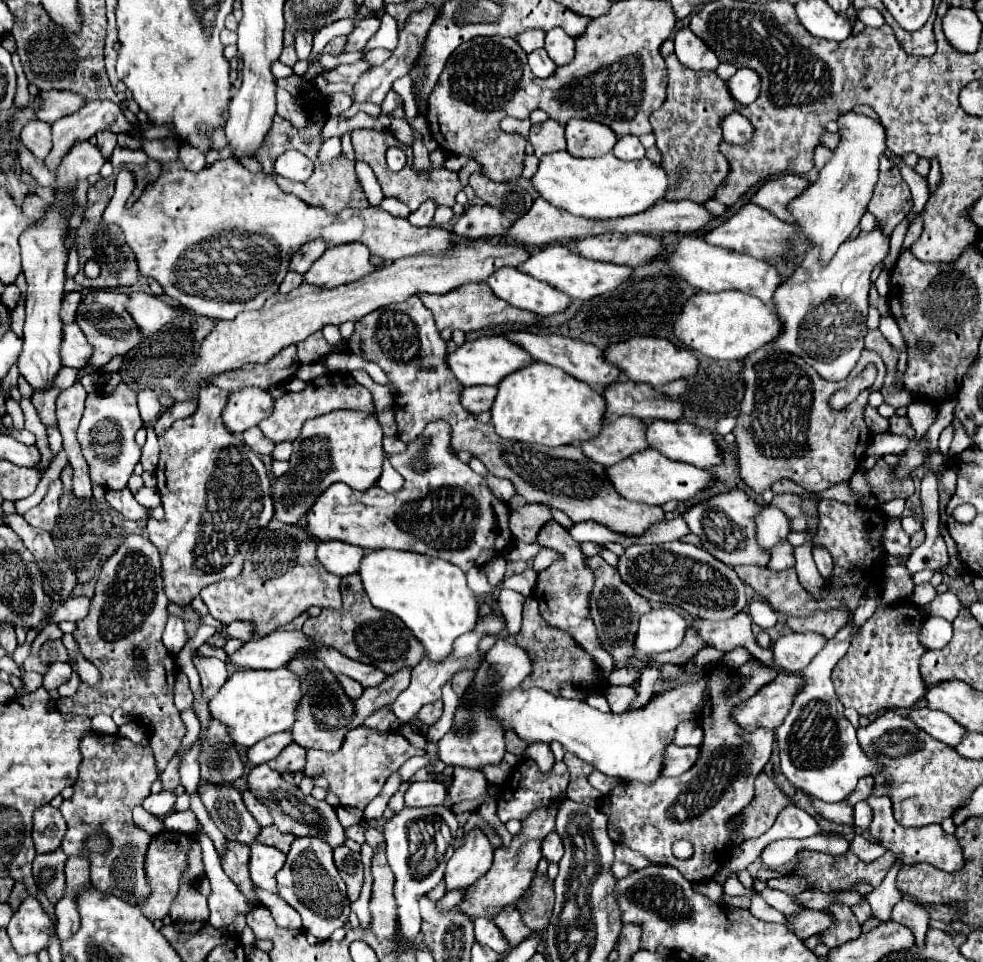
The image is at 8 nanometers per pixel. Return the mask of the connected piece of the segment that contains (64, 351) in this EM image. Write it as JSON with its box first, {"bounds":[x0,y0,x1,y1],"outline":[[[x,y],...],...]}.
{"bounds":[61,324,93,370],"outline":[[[77,324],[65,326],[65,342],[61,344],[61,360],[63,366],[85,370],[89,366],[93,354],[93,346],[87,342],[85,334],[81,334],[81,328]]]}

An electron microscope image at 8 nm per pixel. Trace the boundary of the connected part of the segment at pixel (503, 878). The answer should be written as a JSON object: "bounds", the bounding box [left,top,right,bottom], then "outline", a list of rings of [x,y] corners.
{"bounds":[461,804,559,920],"outline":[[[549,804],[549,806],[543,806],[539,810],[533,810],[521,822],[521,832],[517,836],[513,836],[513,842],[509,846],[501,846],[495,850],[493,866],[487,870],[485,876],[481,876],[465,892],[465,900],[461,904],[461,910],[465,910],[465,914],[469,914],[471,918],[487,916],[493,920],[493,914],[497,914],[497,910],[501,910],[503,906],[515,906],[517,904],[521,894],[529,888],[531,878],[533,878],[535,868],[537,868],[537,862],[543,856],[541,854],[541,842],[555,828],[557,810],[559,810],[559,804]]]}

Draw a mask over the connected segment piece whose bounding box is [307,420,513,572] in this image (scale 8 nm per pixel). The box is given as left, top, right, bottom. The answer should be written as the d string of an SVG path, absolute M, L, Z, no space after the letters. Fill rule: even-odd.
M445 420L429 422L425 430L425 438L429 438L429 444L425 446L425 438L417 436L415 440L407 442L407 450L403 454L391 456L391 466L405 478L405 484L401 490L387 494L379 486L371 486L367 492L353 490L345 486L343 482L333 484L317 502L313 504L313 510L307 514L309 532L317 540L341 540L353 546L361 546L363 550L379 550L379 548L393 548L393 550L409 550L433 558L443 558L455 566L459 566L463 572L467 572L473 566L483 566L491 556L503 554L509 544L513 542L513 536L509 532L509 506L507 502L499 500L487 482L475 474L469 464L463 464L457 458L457 452L451 448L451 426ZM425 448L429 466L423 474L415 472L409 462L417 456L417 452Z

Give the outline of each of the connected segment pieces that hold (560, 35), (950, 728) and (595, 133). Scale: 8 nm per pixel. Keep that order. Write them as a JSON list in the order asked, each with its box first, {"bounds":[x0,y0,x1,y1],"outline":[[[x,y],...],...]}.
[{"bounds":[545,28,575,66],"outline":[[[553,28],[547,32],[545,50],[549,58],[557,62],[557,66],[565,66],[575,58],[575,40],[569,34],[565,34],[565,30]]]},{"bounds":[909,708,967,748],"outline":[[[915,708],[909,712],[909,718],[913,722],[917,722],[917,726],[921,730],[925,730],[929,736],[933,736],[953,748],[959,746],[967,734],[967,730],[959,722],[955,722],[951,716],[947,716],[945,712],[931,710],[931,708]]]},{"bounds":[565,118,617,158],"outline":[[[571,118],[565,126],[567,152],[575,158],[595,158],[613,150],[617,136],[609,126],[593,120]]]}]

